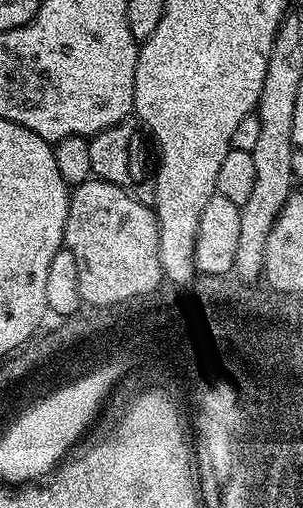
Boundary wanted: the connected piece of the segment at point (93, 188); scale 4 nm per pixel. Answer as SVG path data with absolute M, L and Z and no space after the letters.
M91 179L73 186L66 220L65 248L76 255L76 268L80 271L80 295L88 304L124 304L138 297L150 297L164 278L160 267L160 239L158 220L153 208L137 201L129 188L107 181Z

